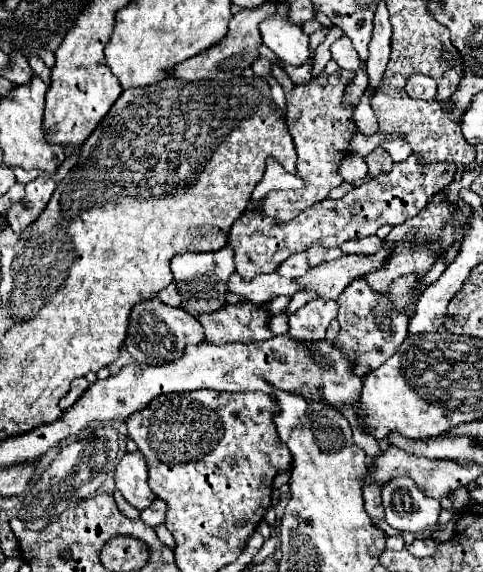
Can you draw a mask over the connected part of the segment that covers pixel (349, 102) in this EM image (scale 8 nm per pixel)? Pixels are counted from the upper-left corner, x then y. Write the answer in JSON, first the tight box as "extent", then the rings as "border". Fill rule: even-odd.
{"extent":[344,66,368,106],"border":[[[362,66],[362,70],[354,72],[350,86],[346,86],[346,98],[344,98],[346,106],[356,106],[358,98],[362,98],[362,94],[364,94],[366,86],[368,86],[368,74],[366,74],[366,68]]]}

